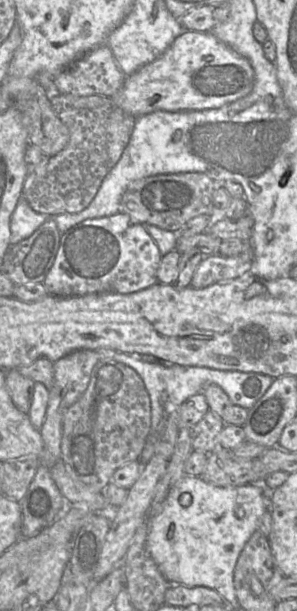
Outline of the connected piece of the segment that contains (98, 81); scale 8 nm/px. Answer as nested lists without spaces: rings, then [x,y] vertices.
[[[104,43],[80,56],[54,76],[60,94],[111,97],[123,86],[126,75]]]

